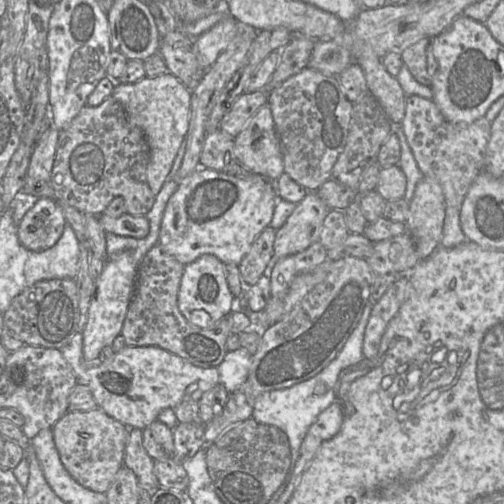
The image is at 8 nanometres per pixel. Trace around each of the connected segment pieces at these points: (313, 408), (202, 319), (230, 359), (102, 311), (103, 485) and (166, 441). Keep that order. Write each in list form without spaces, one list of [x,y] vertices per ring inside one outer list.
[[[369,297],[357,327],[350,335],[337,357],[320,373],[290,388],[264,392],[255,399],[252,419],[261,424],[275,426],[284,431],[288,437],[291,452],[291,463],[289,468],[291,475],[299,457],[300,446],[310,426],[315,422],[317,416],[322,411],[336,401],[336,384],[340,373],[348,366],[355,365],[364,359],[364,333],[375,303],[374,301],[370,301]]]
[[[204,254],[184,266],[178,292],[178,308],[184,318],[193,326],[208,329],[228,316],[233,296],[225,277],[225,264],[211,254]]]
[[[239,348],[229,351],[223,361],[216,367],[220,383],[228,393],[236,391],[247,379],[251,355],[247,350]]]
[[[124,251],[109,256],[101,275],[95,280],[95,292],[88,310],[87,323],[82,331],[83,358],[87,366],[99,366],[98,356],[106,346],[111,346],[121,334],[123,322],[134,294],[139,264],[134,260],[132,251]]]
[[[97,408],[86,412],[67,412],[51,429],[60,460],[71,477],[85,488],[106,493],[124,465],[130,428]]]
[[[155,420],[142,430],[143,446],[153,460],[174,458],[172,429]]]

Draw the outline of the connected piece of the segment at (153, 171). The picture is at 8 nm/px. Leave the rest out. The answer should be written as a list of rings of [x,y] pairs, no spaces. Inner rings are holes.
[[[166,72],[155,77],[146,76],[136,83],[116,83],[112,96],[125,110],[129,122],[145,136],[150,150],[147,182],[156,196],[167,181],[179,147],[187,135],[191,91],[176,76]]]

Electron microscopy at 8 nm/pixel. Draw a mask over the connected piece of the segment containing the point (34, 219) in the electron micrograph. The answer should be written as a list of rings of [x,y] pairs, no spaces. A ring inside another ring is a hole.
[[[40,198],[18,223],[18,240],[25,249],[42,252],[57,243],[65,226],[59,205],[50,198]]]

